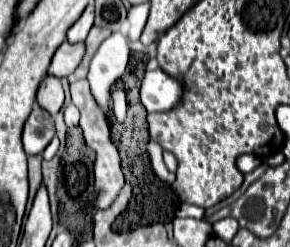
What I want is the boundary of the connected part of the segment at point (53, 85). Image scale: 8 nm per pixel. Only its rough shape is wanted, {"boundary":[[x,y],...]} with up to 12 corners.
{"boundary":[[47,75],[37,91],[37,103],[51,115],[63,107],[61,79]]}

